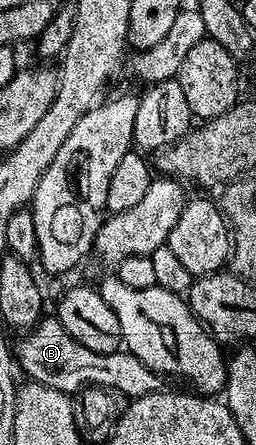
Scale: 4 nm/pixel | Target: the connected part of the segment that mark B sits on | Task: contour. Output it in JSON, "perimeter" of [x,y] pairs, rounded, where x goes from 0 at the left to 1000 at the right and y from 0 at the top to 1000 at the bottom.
{"perimeter":[[[168,710],[129,744],[105,746],[102,757],[63,775],[63,811],[86,818],[121,858],[184,865],[262,888],[301,885],[340,870],[379,870],[418,879],[457,879],[480,894],[520,897],[582,883],[621,881],[637,872],[637,849],[594,836],[547,807],[512,793],[449,789],[441,793],[379,793],[281,762],[266,744],[227,724],[223,710]]]}

